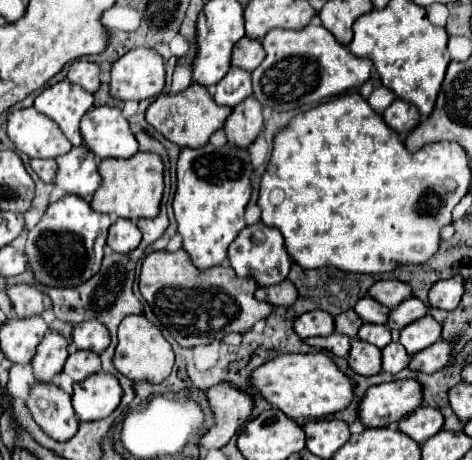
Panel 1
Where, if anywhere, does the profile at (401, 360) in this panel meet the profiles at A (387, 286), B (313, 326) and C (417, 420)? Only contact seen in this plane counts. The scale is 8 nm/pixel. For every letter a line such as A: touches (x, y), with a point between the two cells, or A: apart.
A: apart
B: apart
C: apart

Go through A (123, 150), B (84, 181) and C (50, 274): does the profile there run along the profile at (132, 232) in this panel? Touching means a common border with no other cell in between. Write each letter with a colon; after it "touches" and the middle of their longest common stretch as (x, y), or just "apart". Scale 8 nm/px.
A: apart
B: apart
C: touches (107, 233)

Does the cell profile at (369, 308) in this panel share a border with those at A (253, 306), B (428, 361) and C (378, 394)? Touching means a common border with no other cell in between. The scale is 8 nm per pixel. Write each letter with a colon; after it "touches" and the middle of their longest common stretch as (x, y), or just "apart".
A: apart
B: apart
C: apart

